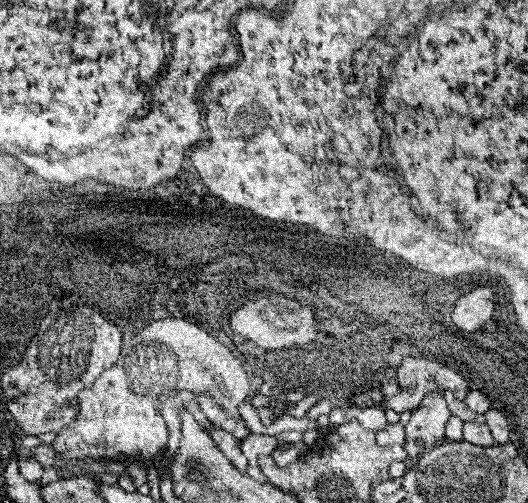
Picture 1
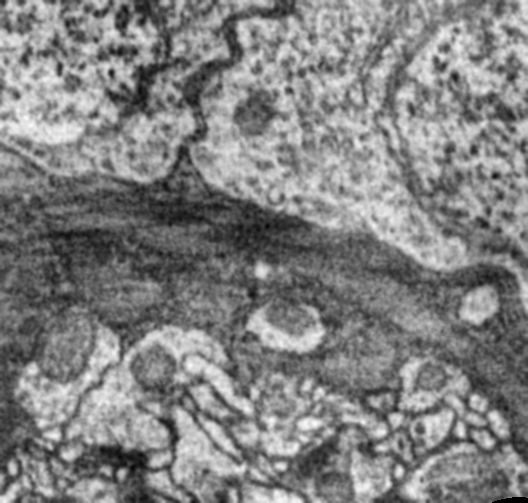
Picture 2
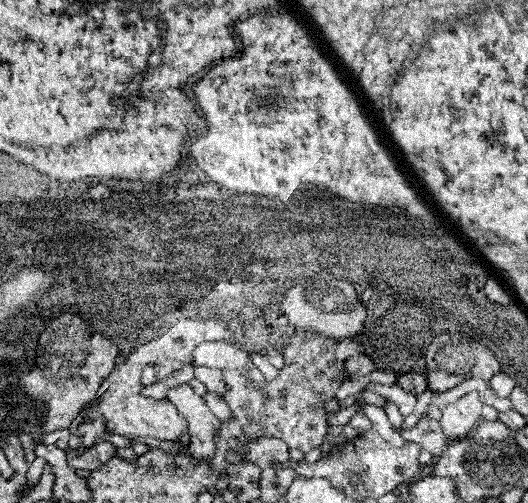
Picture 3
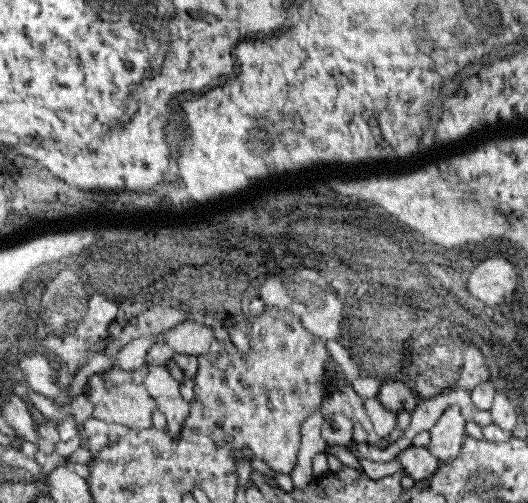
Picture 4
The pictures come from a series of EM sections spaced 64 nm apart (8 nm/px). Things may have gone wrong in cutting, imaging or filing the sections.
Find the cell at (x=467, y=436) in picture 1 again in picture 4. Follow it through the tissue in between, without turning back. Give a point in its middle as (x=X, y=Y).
(x=492, y=433)

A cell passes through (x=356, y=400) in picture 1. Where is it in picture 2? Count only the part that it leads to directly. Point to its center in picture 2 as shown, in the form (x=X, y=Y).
(x=384, y=402)

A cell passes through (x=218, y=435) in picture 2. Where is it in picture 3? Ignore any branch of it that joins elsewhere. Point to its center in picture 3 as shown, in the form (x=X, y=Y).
(x=221, y=409)

